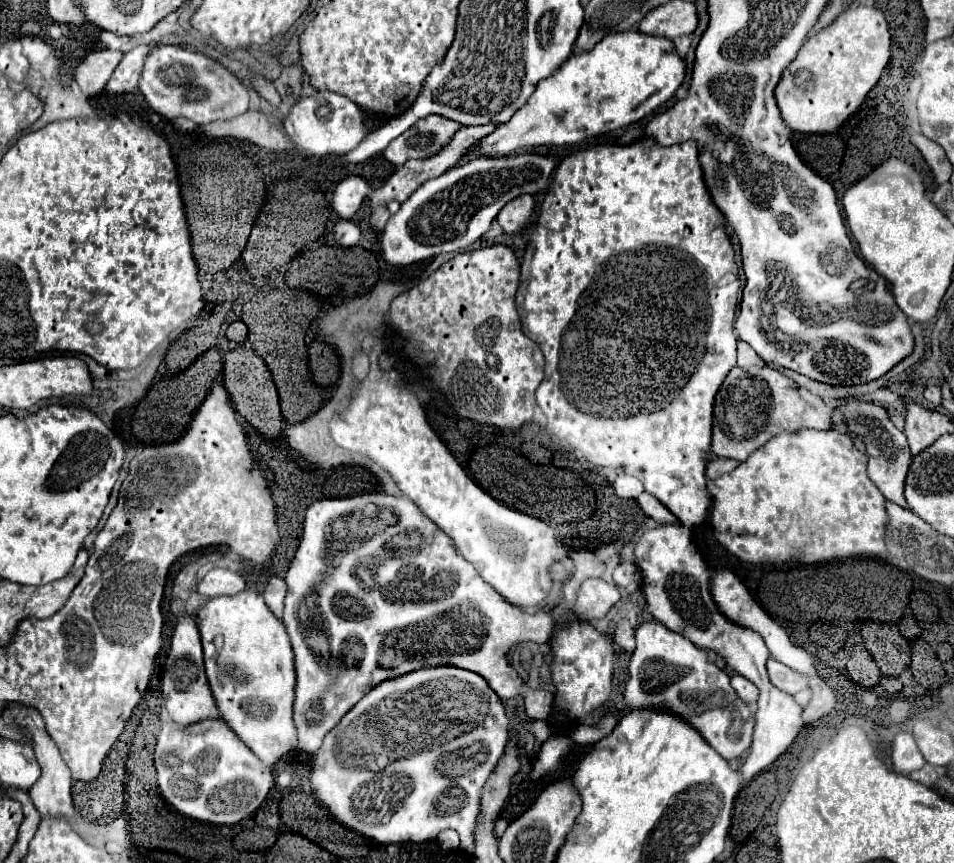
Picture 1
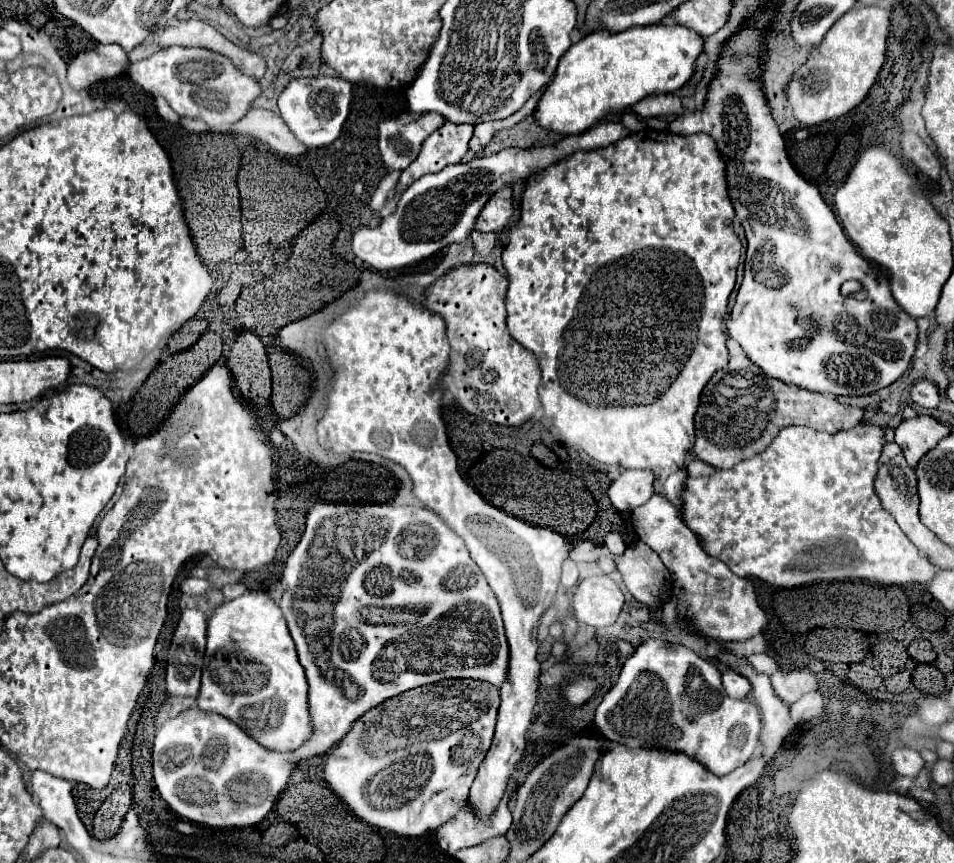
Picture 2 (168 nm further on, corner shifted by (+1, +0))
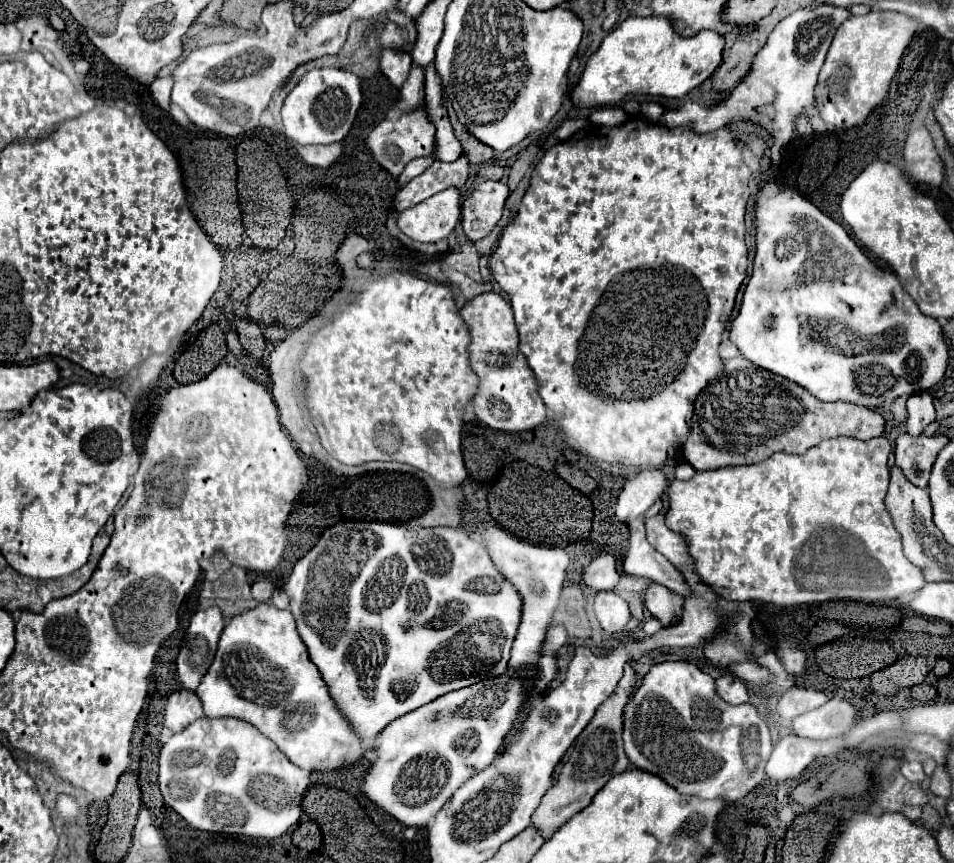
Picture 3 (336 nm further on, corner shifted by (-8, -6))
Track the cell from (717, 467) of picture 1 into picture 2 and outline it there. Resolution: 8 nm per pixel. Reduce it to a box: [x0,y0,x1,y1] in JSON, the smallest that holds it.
[687,459,715,477]

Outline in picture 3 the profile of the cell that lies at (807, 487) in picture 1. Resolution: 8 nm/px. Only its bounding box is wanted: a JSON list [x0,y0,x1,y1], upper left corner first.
[666,435,926,607]

